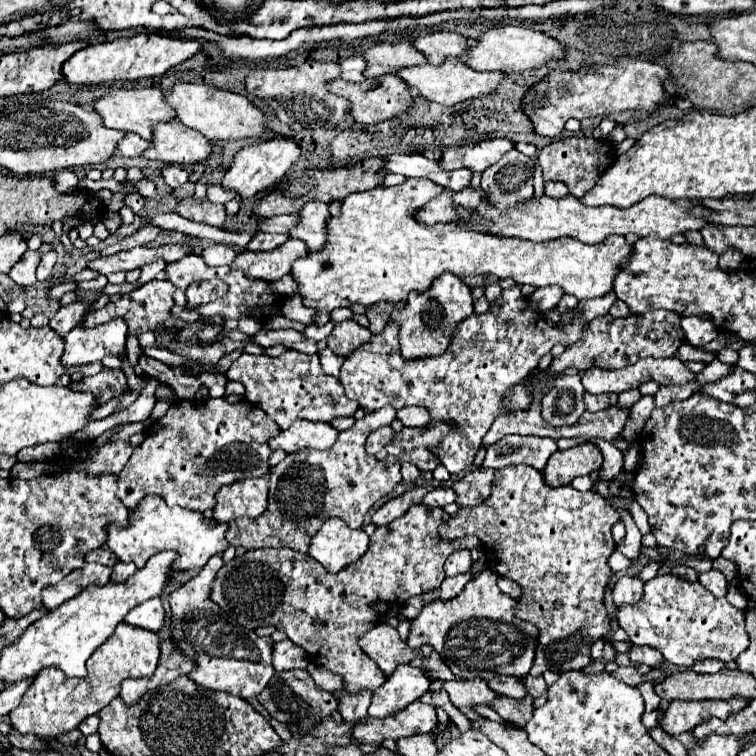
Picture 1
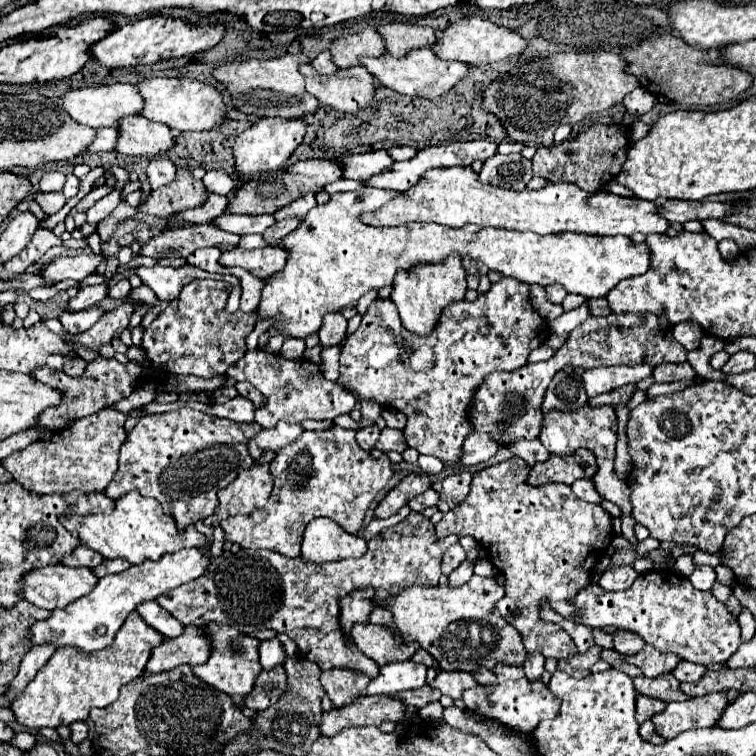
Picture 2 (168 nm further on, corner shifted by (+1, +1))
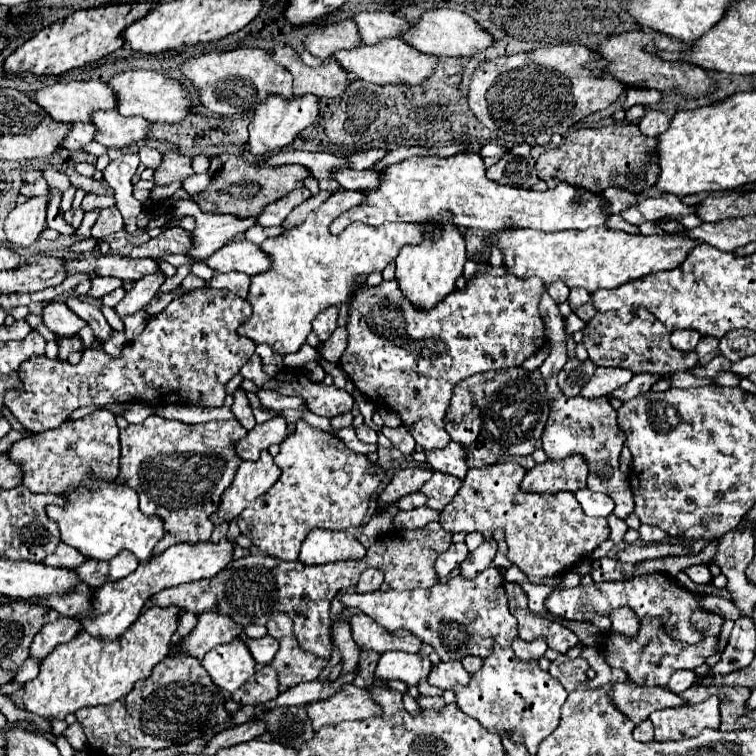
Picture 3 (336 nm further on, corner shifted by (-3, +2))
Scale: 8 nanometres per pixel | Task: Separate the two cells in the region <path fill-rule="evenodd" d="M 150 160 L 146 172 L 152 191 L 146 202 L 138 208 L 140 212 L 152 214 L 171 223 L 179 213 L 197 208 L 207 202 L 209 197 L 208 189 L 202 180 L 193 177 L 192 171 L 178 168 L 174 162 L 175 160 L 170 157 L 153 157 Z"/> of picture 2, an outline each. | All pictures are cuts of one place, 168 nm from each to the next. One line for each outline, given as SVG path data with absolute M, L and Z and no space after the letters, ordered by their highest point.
M160 156L153 157L150 160L146 172L152 190L164 188L175 180L179 168L176 166L173 158Z
M179 168L175 180L164 188L152 190L138 210L171 223L179 213L205 204L208 197L203 181L194 178L192 171Z

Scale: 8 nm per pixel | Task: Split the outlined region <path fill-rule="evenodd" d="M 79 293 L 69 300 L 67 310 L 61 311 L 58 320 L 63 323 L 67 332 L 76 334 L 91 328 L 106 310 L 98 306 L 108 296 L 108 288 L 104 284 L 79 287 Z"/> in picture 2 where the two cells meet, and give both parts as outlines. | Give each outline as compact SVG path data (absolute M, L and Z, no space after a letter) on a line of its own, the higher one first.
M104 284L79 287L79 293L69 300L66 312L82 312L99 305L103 298L108 296L108 288Z
M93 306L87 308L82 312L66 312L61 311L59 314L58 320L63 323L63 326L67 332L71 334L76 334L83 332L88 328L91 328L97 321L99 321L100 316L103 316L106 310L103 310L101 306Z

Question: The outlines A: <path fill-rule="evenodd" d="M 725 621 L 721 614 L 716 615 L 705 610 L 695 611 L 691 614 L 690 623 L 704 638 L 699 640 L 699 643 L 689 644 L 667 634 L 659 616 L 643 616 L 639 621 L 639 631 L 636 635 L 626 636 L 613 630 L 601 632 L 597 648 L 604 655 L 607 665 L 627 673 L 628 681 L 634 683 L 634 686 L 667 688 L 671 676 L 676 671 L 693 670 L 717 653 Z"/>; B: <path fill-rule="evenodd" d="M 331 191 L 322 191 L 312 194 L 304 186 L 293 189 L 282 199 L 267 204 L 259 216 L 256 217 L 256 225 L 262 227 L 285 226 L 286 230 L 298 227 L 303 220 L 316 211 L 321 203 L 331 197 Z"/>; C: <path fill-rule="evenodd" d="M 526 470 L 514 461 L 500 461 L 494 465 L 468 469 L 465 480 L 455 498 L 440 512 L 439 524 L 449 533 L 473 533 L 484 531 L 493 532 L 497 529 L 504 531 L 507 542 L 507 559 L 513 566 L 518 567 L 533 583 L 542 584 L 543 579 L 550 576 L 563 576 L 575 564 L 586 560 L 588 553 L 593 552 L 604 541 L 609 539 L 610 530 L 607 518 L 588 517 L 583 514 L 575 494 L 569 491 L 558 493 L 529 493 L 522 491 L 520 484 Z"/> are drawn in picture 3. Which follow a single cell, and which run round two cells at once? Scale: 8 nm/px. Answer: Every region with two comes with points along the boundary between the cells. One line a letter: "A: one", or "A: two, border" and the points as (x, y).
A: one
B: two, border (311, 193), (285, 217), (282, 224)
C: one

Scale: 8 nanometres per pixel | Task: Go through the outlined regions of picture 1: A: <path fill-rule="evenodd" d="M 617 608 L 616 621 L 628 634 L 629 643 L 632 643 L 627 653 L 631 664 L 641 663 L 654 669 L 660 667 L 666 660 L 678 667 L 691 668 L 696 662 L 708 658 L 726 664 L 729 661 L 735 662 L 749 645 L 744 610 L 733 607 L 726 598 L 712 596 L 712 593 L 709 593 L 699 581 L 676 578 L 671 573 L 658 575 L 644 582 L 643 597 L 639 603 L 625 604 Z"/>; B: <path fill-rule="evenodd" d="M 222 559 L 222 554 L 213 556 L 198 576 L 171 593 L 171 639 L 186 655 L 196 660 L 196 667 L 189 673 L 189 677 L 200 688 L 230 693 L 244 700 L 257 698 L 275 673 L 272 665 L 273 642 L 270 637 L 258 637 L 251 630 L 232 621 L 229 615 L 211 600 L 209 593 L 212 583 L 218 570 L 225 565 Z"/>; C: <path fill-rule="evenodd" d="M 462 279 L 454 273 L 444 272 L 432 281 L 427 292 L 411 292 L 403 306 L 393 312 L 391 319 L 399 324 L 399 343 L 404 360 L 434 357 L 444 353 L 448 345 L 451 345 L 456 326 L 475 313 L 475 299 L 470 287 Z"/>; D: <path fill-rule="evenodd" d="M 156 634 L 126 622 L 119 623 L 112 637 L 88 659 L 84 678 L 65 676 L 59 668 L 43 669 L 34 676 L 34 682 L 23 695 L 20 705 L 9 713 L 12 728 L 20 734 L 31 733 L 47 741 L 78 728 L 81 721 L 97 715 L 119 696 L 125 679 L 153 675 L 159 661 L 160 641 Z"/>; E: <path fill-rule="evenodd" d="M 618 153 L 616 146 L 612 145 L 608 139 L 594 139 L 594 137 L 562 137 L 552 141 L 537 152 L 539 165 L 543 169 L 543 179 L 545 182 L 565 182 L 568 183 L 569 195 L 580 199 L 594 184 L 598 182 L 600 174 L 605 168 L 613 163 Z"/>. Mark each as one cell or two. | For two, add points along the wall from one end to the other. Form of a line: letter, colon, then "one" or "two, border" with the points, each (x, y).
A: two, border (632, 644), (652, 646), (665, 659)
B: one
C: one
D: one
E: one

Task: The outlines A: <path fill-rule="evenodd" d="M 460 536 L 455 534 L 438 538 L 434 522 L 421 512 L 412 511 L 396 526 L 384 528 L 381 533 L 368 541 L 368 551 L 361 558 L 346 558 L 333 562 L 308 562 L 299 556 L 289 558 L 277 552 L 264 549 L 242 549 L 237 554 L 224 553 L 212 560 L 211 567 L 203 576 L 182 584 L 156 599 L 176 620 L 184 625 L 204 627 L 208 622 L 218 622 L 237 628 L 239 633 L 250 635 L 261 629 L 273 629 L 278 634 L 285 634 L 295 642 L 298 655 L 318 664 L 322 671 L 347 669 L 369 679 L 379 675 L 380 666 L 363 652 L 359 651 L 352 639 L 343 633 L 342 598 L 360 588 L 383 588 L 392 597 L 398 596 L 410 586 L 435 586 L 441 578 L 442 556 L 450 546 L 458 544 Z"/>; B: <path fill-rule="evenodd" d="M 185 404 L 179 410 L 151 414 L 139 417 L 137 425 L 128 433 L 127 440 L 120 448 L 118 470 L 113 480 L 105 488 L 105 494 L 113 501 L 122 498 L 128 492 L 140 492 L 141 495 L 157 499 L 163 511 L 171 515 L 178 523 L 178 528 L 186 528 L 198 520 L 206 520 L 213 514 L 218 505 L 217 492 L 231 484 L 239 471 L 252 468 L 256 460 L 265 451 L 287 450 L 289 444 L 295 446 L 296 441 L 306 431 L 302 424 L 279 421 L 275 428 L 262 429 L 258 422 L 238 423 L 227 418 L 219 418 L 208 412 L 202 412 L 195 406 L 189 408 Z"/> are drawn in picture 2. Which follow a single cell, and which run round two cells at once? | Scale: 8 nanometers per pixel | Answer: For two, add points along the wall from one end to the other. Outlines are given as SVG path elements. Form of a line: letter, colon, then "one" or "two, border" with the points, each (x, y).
A: one
B: two, border (262, 429), (247, 444), (248, 452), (255, 460)

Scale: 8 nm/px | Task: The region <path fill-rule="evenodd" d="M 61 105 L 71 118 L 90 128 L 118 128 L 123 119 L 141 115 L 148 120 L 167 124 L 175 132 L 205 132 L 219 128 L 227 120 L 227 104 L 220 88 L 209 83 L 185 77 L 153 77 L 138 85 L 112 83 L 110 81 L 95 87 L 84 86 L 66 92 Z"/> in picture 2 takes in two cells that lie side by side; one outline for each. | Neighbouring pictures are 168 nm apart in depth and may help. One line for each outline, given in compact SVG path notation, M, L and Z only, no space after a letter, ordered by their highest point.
M153 77L138 84L145 107L141 116L167 124L175 132L205 132L219 128L227 120L227 104L220 88L185 77Z
M110 81L95 87L84 86L78 89L72 89L66 92L61 98L61 105L66 109L71 118L79 121L79 124L90 126L90 128L118 128L123 119L130 116L140 115L145 107L142 93L140 93L138 85L126 83L112 83Z

